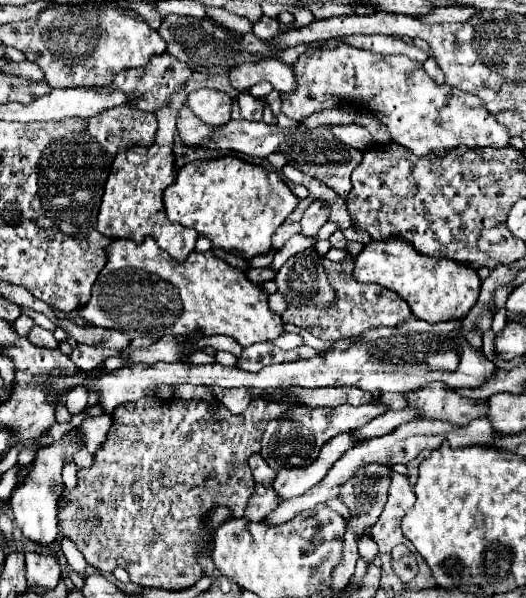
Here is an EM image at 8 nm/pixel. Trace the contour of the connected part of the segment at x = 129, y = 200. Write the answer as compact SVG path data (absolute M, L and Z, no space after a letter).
M185 87L177 89L171 97L169 105L161 107L155 115L159 121L157 139L151 147L129 147L121 149L111 165L111 175L105 183L103 201L97 217L97 231L109 239L131 239L135 243L143 243L145 237L153 237L161 249L165 249L171 259L183 263L187 255L195 249L199 239L197 231L179 227L171 223L165 215L163 207L163 191L175 183L175 165L173 165L173 135L175 135L175 111L187 101Z

